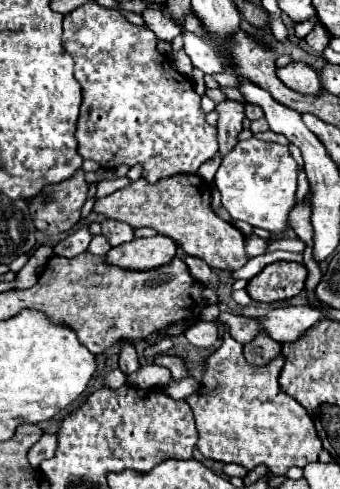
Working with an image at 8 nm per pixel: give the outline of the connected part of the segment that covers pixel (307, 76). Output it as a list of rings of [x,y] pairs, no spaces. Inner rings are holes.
[[[288,63],[286,67],[276,69],[276,75],[292,91],[298,91],[304,95],[316,95],[316,93],[320,95],[322,93],[320,83],[318,83],[318,73],[304,63]]]

